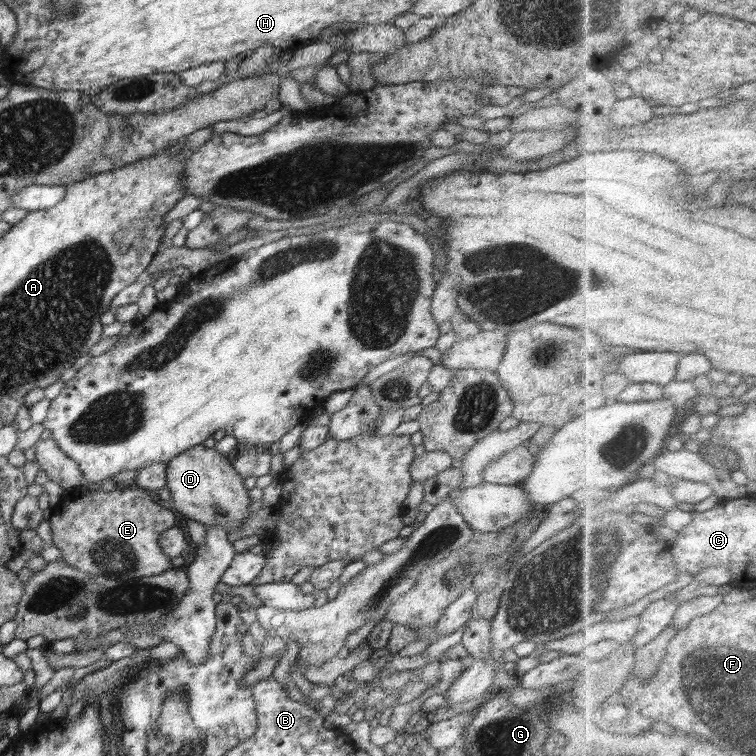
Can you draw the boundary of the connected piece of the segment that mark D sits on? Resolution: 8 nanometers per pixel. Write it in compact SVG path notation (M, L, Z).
M203 445L194 446L188 451L182 452L181 454L178 454L178 456L174 456L174 459L170 460L167 463L165 474L167 483L166 486L168 487L168 490L170 490L170 493L172 493L172 501L174 501L174 508L186 518L199 522L206 528L215 528L216 526L219 526L219 528L226 529L226 532L230 532L240 530L240 526L243 524L244 519L246 521L246 519L250 517L250 515L248 514L248 510L252 501L250 499L250 496L248 495L248 490L245 488L243 482L245 479L242 476L239 476L238 472L236 472L236 470L232 467L232 462L230 462L229 456L223 456L222 454L218 454L214 449L205 448Z

